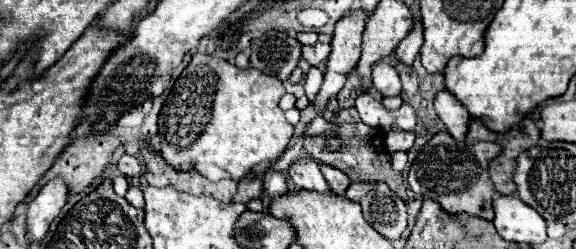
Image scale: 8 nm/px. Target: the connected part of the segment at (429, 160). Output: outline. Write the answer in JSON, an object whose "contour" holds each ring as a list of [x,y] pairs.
{"contour":[[[441,131],[417,153],[409,169],[409,187],[425,199],[437,201],[449,215],[467,213],[493,221],[491,203],[495,189],[489,177],[489,163],[497,157],[497,153],[501,153],[501,145],[497,143],[477,143],[475,147],[467,147],[465,143],[457,143],[447,131]]]}

